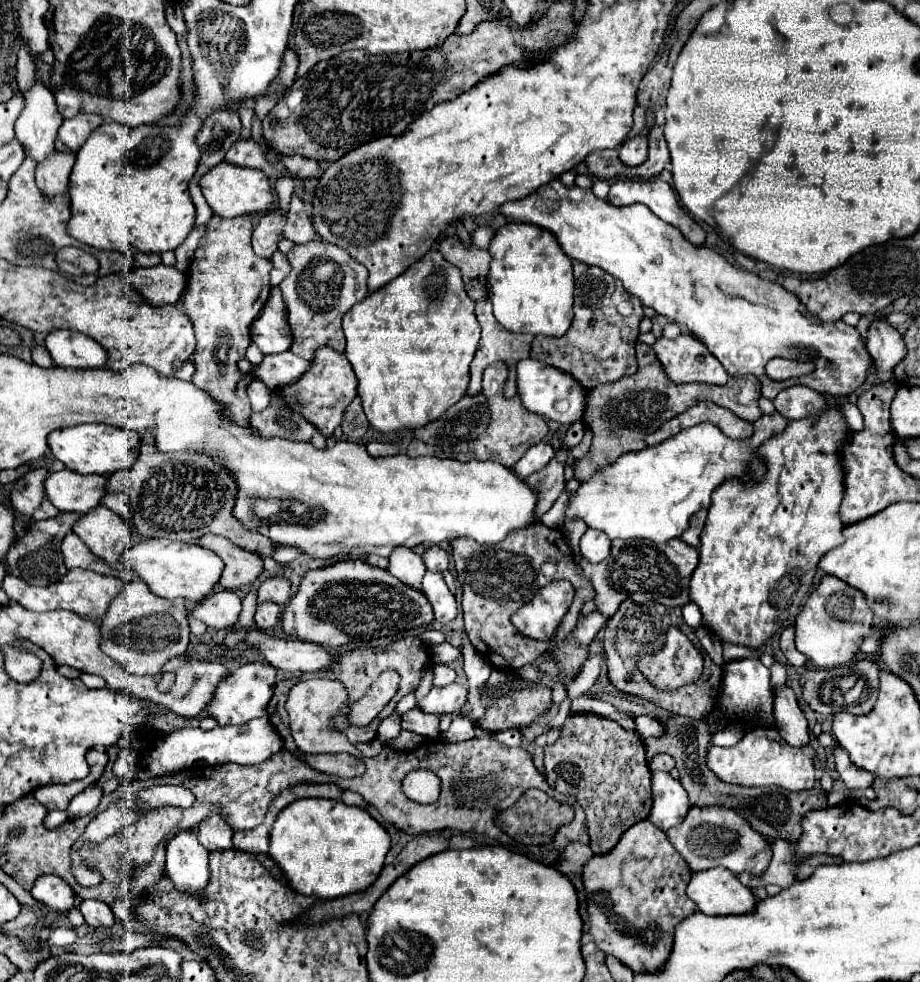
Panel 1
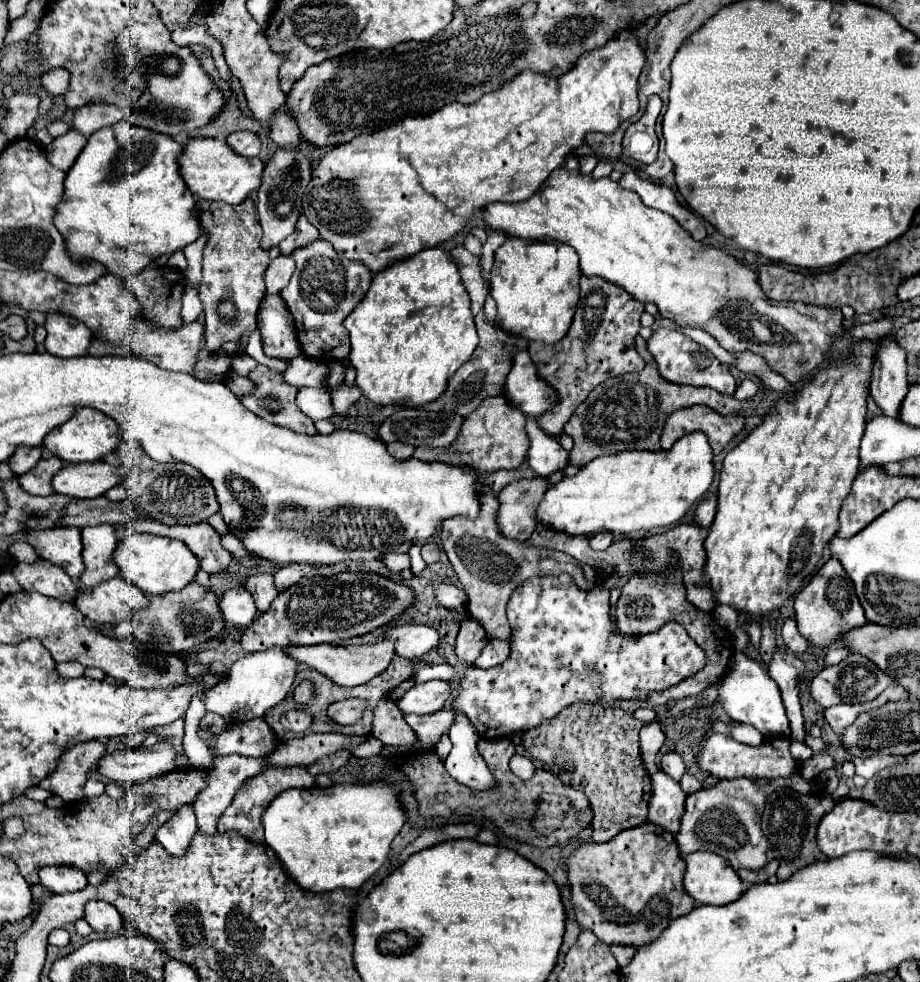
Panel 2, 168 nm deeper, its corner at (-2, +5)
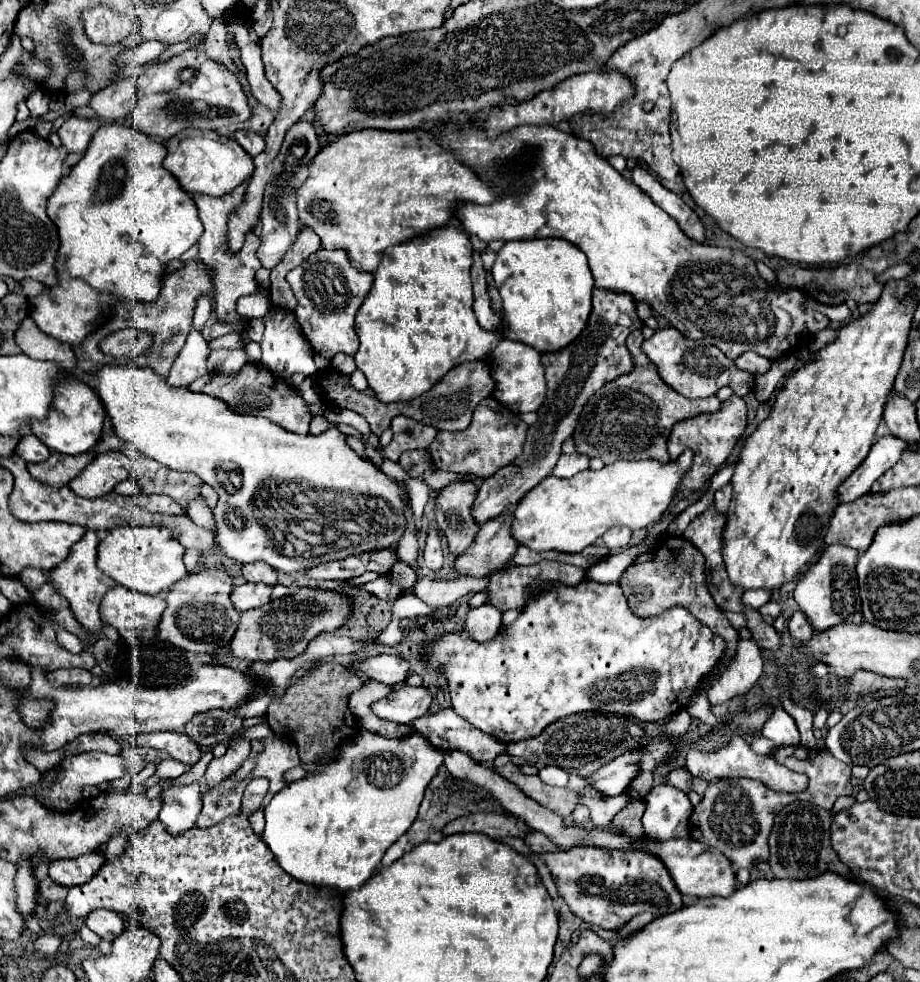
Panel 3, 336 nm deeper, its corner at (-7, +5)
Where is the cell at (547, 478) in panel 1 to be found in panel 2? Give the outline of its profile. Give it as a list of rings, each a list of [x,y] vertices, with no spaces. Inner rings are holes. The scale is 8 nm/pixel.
[[[530,477],[514,479],[500,491],[498,525],[506,537],[526,541],[532,535],[538,523],[536,509],[548,487],[546,477]]]

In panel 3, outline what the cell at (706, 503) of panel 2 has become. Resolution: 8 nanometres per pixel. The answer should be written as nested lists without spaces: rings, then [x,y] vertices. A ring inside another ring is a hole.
[[[731,483],[723,485],[723,487],[715,493],[715,507],[717,507],[717,511],[725,513],[727,507],[729,507],[729,501],[731,501]]]

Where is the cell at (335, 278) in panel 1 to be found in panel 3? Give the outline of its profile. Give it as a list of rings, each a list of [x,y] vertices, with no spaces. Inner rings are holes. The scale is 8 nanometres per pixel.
[[[315,251],[303,265],[293,269],[287,275],[287,281],[299,301],[295,317],[309,339],[315,353],[325,359],[333,359],[335,353],[343,351],[355,355],[359,349],[359,337],[355,333],[355,313],[361,307],[363,299],[371,291],[373,275],[361,273],[351,267],[343,251]]]

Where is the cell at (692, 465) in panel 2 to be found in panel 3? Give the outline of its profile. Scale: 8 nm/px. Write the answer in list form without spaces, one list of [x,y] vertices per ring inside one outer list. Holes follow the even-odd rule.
[[[685,451],[675,463],[659,465],[657,461],[615,461],[601,471],[581,471],[571,479],[549,475],[533,487],[511,513],[511,535],[519,545],[531,551],[563,551],[581,553],[593,545],[609,527],[625,525],[629,529],[645,529],[659,521],[683,475],[691,467],[691,451]]]

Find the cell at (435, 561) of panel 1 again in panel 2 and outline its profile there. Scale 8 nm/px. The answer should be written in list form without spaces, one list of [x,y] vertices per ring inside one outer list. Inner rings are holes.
[[[424,543],[422,545],[422,559],[430,565],[430,563],[436,563],[440,557],[440,547],[436,543]]]

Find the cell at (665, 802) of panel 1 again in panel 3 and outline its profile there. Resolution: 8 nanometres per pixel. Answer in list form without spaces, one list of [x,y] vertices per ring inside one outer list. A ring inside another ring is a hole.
[[[667,783],[657,785],[645,797],[645,807],[643,827],[649,837],[679,839],[689,835],[689,817],[693,805],[683,791]]]

